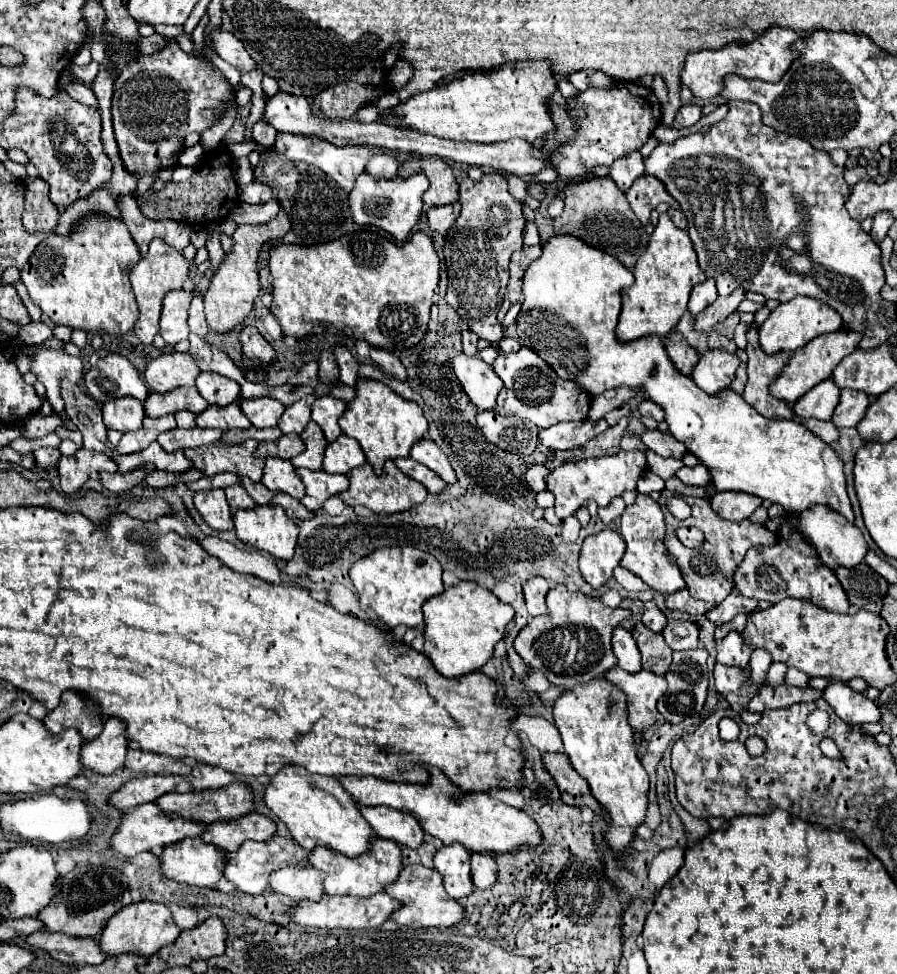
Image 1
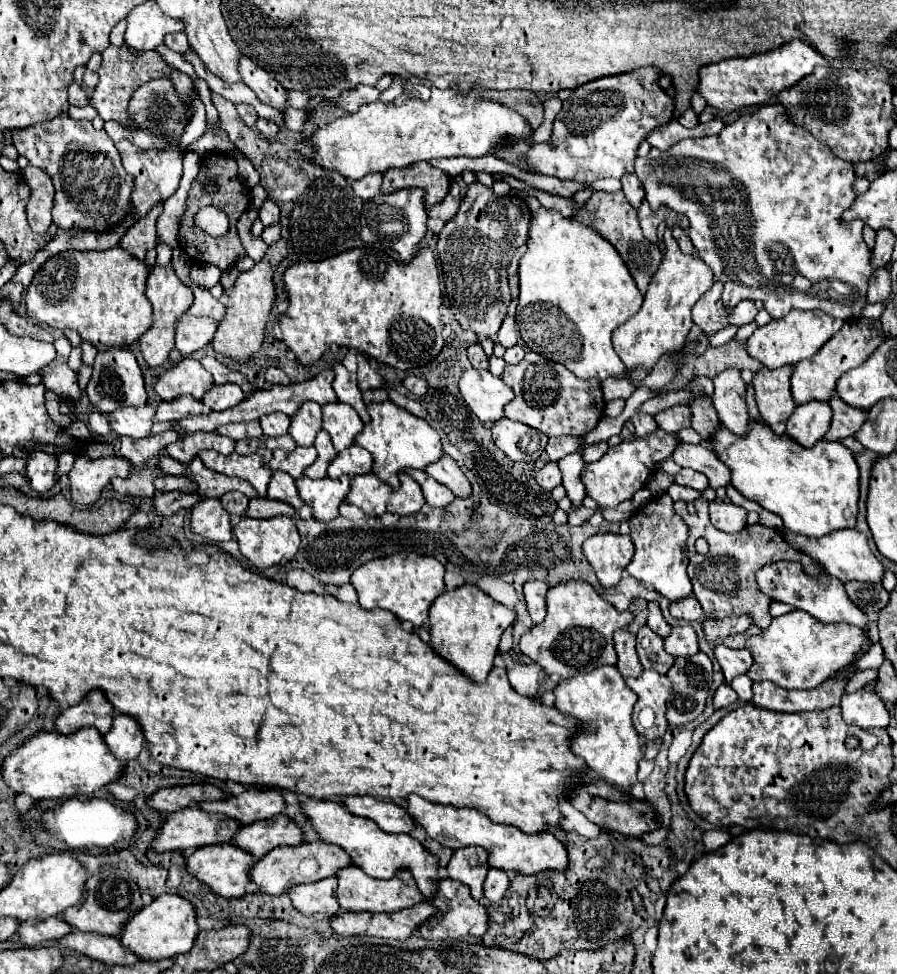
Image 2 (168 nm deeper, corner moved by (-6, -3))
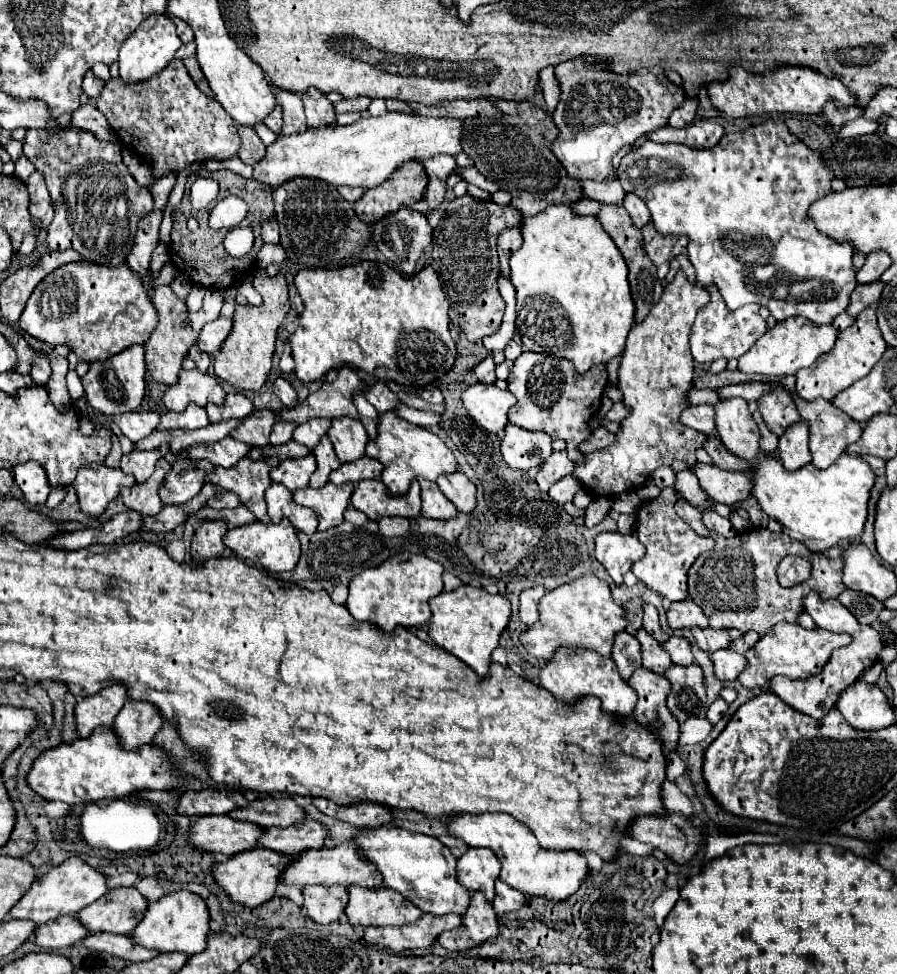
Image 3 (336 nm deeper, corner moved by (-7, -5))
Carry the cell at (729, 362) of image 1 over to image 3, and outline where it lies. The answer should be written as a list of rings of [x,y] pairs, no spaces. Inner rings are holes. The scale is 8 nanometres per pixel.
[[[729,398],[715,404],[715,422],[721,442],[735,456],[755,460],[759,454],[759,428],[751,418],[747,400]]]

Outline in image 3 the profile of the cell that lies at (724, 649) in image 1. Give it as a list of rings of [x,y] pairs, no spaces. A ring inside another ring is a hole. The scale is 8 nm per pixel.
[[[721,648],[713,652],[713,664],[715,664],[715,676],[723,682],[731,682],[737,680],[741,670],[747,666],[747,660],[745,656],[739,656],[729,648]]]

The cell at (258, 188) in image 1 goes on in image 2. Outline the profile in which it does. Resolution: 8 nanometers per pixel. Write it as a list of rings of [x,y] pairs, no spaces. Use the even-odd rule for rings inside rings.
[[[266,200],[260,208],[260,220],[264,226],[278,224],[278,206],[272,200]]]

